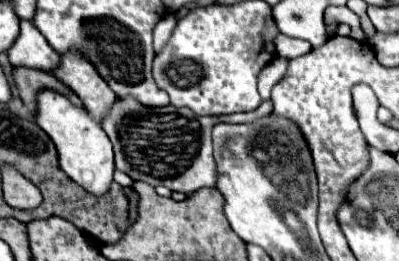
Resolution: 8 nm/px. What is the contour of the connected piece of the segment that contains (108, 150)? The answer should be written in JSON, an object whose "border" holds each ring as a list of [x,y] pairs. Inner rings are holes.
{"border":[[[41,91],[37,97],[35,123],[53,139],[59,153],[59,165],[75,183],[79,183],[95,197],[103,197],[105,193],[109,193],[115,173],[113,147],[107,133],[97,121],[89,117],[83,107],[75,107],[55,91]]]}

